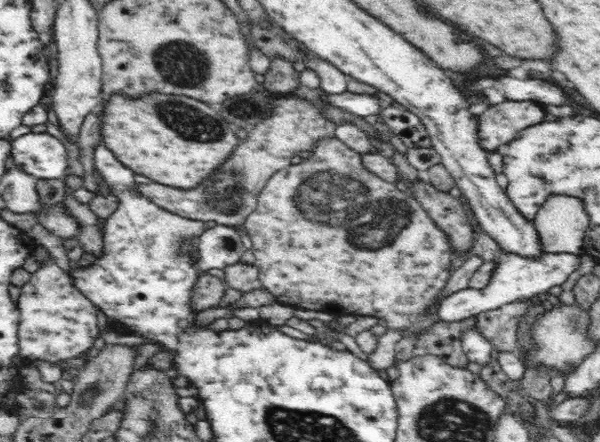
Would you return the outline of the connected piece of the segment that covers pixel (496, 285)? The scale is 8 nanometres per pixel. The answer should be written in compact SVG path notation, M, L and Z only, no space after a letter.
M499 252L490 283L483 290L463 289L443 298L437 306L442 323L450 324L468 317L476 317L487 310L494 310L518 299L540 298L555 286L563 285L574 270L580 268L580 256L574 254L543 254L538 259L518 254Z

